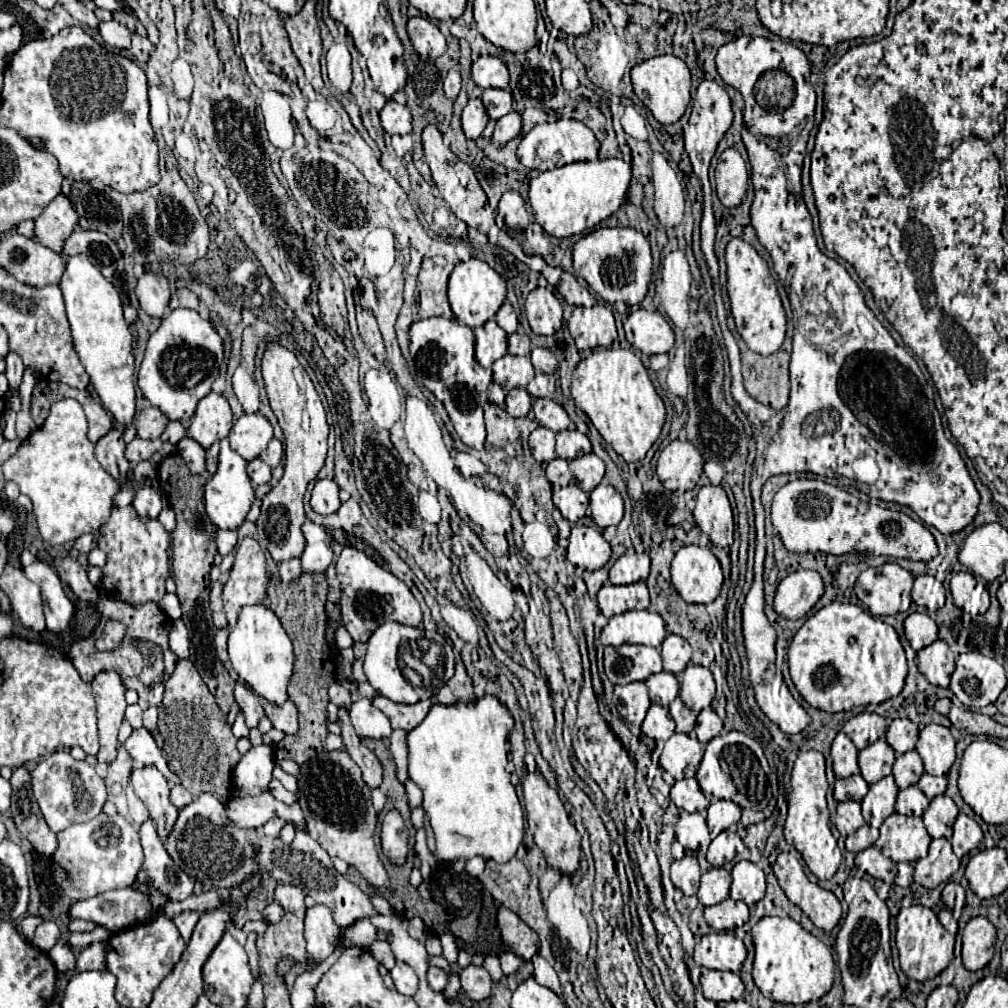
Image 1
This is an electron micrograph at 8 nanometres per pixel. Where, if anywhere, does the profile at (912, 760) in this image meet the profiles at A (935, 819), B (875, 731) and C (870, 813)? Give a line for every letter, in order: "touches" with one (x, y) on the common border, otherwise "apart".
A: apart
B: apart
C: touches (895, 781)

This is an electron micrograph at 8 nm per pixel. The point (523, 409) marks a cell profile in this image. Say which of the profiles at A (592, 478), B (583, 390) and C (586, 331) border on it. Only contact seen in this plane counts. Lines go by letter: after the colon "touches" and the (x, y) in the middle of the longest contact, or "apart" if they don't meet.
A: apart
B: apart
C: apart

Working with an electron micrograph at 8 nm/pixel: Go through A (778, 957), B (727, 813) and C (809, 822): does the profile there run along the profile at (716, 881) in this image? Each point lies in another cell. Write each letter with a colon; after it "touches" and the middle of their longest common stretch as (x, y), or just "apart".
A: apart
B: apart
C: apart

